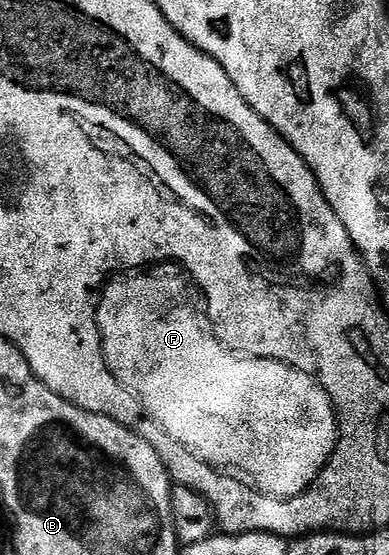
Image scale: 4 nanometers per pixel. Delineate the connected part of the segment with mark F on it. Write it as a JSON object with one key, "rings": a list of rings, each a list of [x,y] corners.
{"rings":[[[162,263],[152,266],[148,271],[133,271],[128,275],[117,275],[106,280],[99,293],[97,321],[101,324],[101,345],[105,349],[105,361],[109,364],[109,370],[141,400],[141,405],[144,407],[147,416],[153,421],[157,421],[177,440],[177,449],[185,449],[185,453],[189,453],[189,457],[197,457],[197,461],[201,461],[201,465],[205,465],[205,469],[209,469],[209,473],[216,474],[216,477],[229,477],[229,481],[237,481],[237,485],[241,485],[241,489],[249,489],[249,493],[257,493],[257,497],[269,497],[269,501],[301,501],[301,497],[309,497],[309,493],[313,493],[313,489],[317,489],[317,485],[321,485],[321,477],[325,477],[325,473],[329,473],[329,469],[333,469],[333,465],[337,465],[337,457],[341,457],[341,449],[345,449],[345,439],[337,437],[337,429],[339,430],[338,406],[329,398],[329,392],[322,387],[320,380],[314,377],[313,374],[299,371],[294,365],[289,365],[285,361],[276,361],[273,357],[247,357],[244,353],[238,353],[236,349],[230,349],[218,334],[216,337],[205,326],[200,311],[193,306],[193,297],[189,294],[189,289],[191,290],[190,278],[186,276],[180,264],[177,263]]]}

